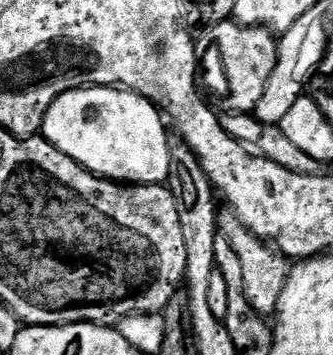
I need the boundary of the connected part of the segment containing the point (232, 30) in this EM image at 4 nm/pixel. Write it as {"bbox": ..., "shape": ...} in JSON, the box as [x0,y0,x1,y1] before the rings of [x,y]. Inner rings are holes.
{"bbox":[209,20,278,114],"shape":[[[226,20],[216,23],[209,34],[209,42],[217,49],[217,54],[221,57],[221,70],[225,73],[225,86],[229,89],[230,111],[239,114],[248,114],[256,111],[260,98],[267,88],[267,80],[271,80],[271,72],[275,72],[277,63],[278,39],[270,31],[256,26],[243,26],[236,20]]]}

